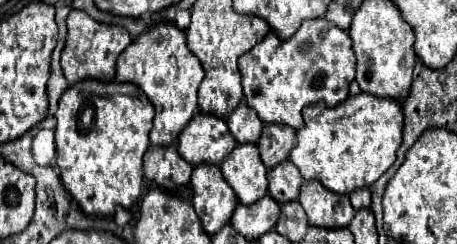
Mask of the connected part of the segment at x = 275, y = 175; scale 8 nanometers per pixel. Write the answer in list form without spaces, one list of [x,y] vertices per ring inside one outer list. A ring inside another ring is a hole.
[[[290,160],[280,162],[272,170],[268,170],[268,192],[278,204],[286,204],[290,200],[298,200],[298,192],[302,186],[302,176]]]

